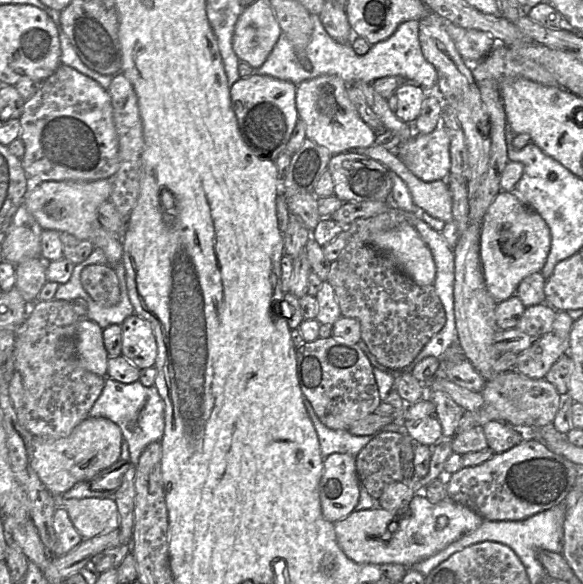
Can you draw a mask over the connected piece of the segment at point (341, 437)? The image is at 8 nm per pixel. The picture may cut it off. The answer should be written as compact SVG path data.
M303 394L303 402L318 435L320 450L325 458L332 453L345 453L355 458L374 435L356 436L348 430L333 430L325 426L316 415L311 402Z

